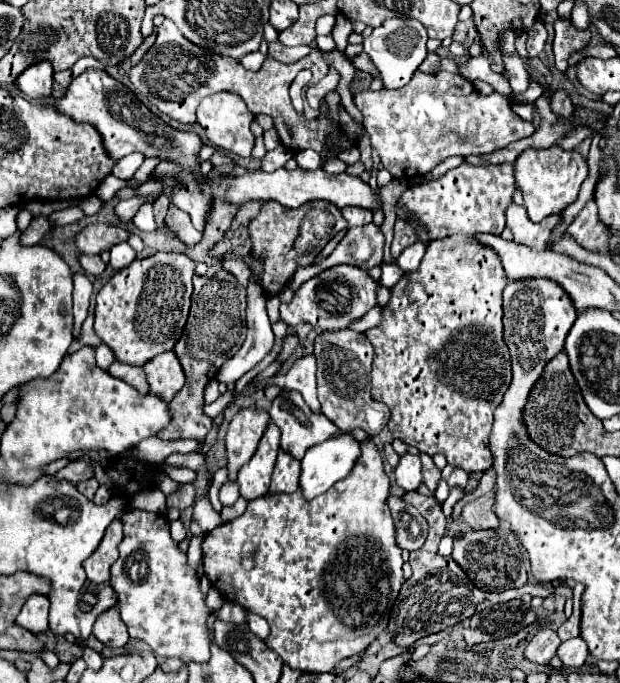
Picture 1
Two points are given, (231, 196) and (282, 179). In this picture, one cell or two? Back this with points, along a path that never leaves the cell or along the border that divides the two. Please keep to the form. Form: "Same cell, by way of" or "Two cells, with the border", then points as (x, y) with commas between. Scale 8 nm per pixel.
Same cell, by way of (256, 187)

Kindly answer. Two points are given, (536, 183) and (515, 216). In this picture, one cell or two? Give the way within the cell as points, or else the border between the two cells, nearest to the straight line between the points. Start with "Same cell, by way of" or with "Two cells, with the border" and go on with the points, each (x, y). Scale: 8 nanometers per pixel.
Two cells, with the border (523, 206), (526, 208), (528, 217), (534, 223), (540, 223), (540, 221), (543, 221), (546, 217), (549, 216), (560, 215)

